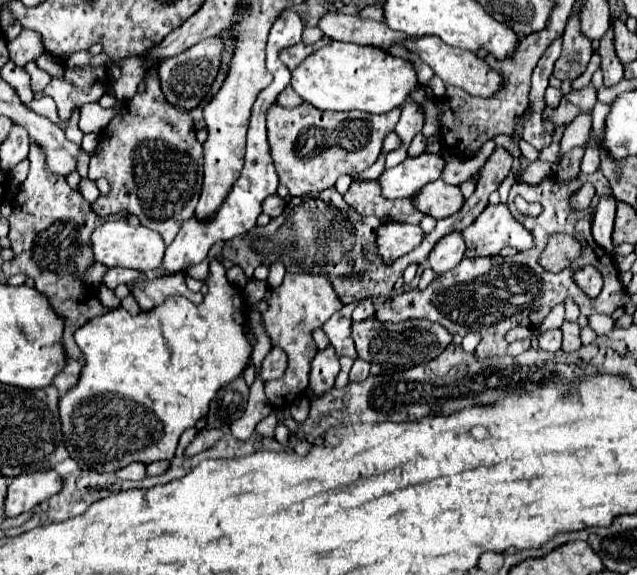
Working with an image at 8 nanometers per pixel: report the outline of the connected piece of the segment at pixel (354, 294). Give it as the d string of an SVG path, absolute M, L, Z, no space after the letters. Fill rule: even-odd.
M496 147L490 161L482 167L482 179L478 179L476 191L472 193L470 199L464 201L462 209L446 219L440 219L434 231L424 235L422 245L418 249L404 255L402 259L398 259L398 263L392 263L392 265L384 265L382 259L374 255L374 231L378 229L380 221L376 217L358 215L352 207L348 207L348 203L342 199L342 195L334 187L318 195L292 197L286 205L286 211L278 219L272 219L266 227L258 227L242 237L234 237L226 241L222 247L222 257L234 265L240 265L248 277L254 273L258 265L270 265L272 261L282 261L290 273L304 273L306 271L304 265L318 267L318 269L308 269L308 271L328 273L332 277L334 291L338 293L344 305L352 301L360 301L366 295L388 293L394 287L396 279L404 273L404 269L410 263L422 263L426 255L434 249L434 243L442 239L442 235L448 235L450 231L464 231L484 211L484 207L488 205L490 193L494 193L500 187L500 183L508 177L512 163L514 163L512 155L504 151L502 147ZM256 241L260 243L258 247L262 249L254 249Z

